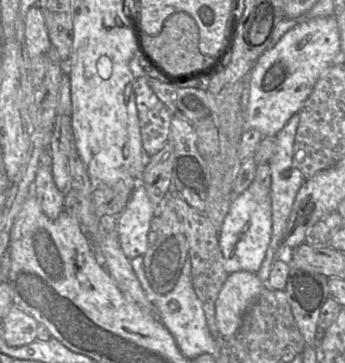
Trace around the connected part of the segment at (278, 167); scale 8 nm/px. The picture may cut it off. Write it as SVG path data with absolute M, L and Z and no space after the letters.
M296 113L288 120L283 129L277 133L277 151L268 162L271 170L270 196L272 208L272 235L266 252L266 256L262 262L260 269L256 273L259 279L264 283L266 283L269 278L271 267L274 263L274 254L278 249L282 236L285 232L285 228L287 226L287 221L292 210L295 197L304 181L306 181L301 171L293 167L294 140L299 121L300 115L299 113Z

